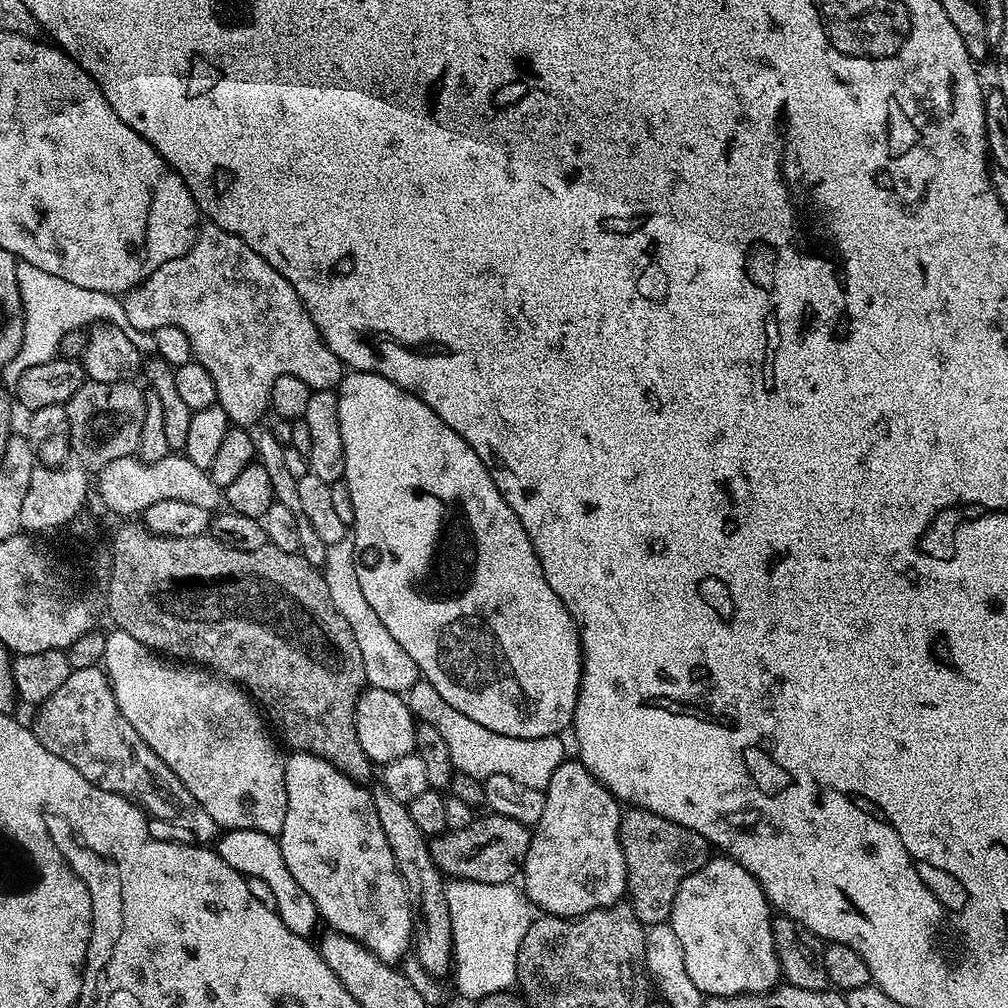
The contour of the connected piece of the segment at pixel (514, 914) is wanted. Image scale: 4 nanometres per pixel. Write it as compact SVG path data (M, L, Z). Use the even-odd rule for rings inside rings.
M452 880L445 883L446 906L450 914L452 927L452 962L451 979L456 979L456 988L469 1002L486 998L490 994L509 991L516 984L518 966L518 946L526 938L534 919L534 905L515 883L483 884L469 880Z

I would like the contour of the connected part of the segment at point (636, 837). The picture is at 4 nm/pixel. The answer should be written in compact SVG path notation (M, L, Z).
M629 807L620 817L620 841L626 858L627 903L646 926L671 921L678 886L710 859L710 845L702 834L645 808Z

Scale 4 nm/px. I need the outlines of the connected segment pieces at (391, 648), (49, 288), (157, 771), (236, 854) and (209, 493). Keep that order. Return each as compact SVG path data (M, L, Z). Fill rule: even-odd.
M345 536L342 542L327 545L322 571L334 608L346 619L351 633L354 634L354 640L362 656L365 681L376 689L406 694L413 688L414 682L420 678L417 664L406 650L402 650L398 642L394 642L388 629L382 625L382 620L370 608L370 602L366 601L362 594L356 568L355 548L351 537Z
M25 260L17 263L16 277L24 307L24 333L18 354L2 370L5 385L15 386L20 375L30 370L30 366L42 366L42 362L57 359L62 338L66 338L70 330L87 329L99 322L118 326L126 338L134 341L141 339L138 326L133 326L130 318L126 318L126 310L119 295L74 286L74 282L66 282L66 278L58 278L55 274L46 274L46 270L38 270L38 266L30 266L30 262Z
M103 667L74 668L66 682L62 682L62 686L58 686L58 690L54 690L54 694L50 694L35 712L34 731L38 742L42 742L50 754L58 754L58 758L70 762L82 778L102 790L110 790L133 804L139 804L149 817L189 824L196 828L197 841L217 839L214 818L202 810L194 794L182 786L178 774L174 774L174 770L170 770L170 766L166 766L166 762L142 742L134 726L122 718L122 710L118 710L114 690Z
M230 828L219 833L214 844L214 851L220 855L222 862L234 866L246 878L262 878L270 890L274 890L274 909L276 915L282 918L282 922L296 936L305 938L311 937L311 932L315 930L316 924L321 923L320 912L314 906L314 898L298 886L294 879L294 874L290 874L286 867L286 858L282 858L279 839L270 834L262 834L258 830L238 830Z
M169 454L166 458L158 458L158 462L148 464L136 456L117 458L110 466L99 469L100 488L98 495L102 498L105 509L116 516L124 518L139 517L146 506L154 506L154 502L162 502L162 498L178 498L182 502L194 502L209 510L216 510L222 504L222 490L214 486L207 471L183 454Z

